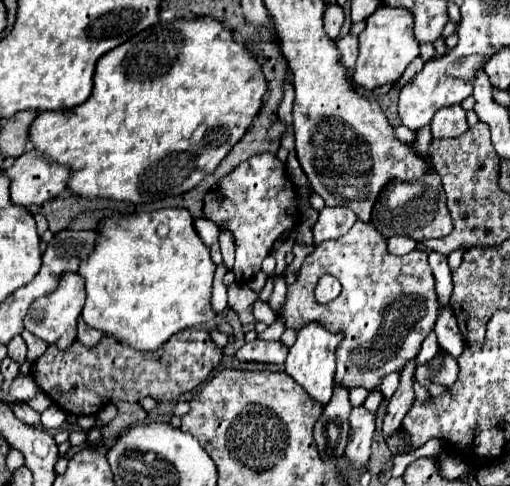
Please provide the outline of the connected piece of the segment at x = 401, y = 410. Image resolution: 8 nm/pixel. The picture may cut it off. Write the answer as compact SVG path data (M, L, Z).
M410 360L400 372L400 386L388 402L388 412L382 426L386 438L400 428L404 416L408 414L408 408L412 408L414 404L414 372L416 372L416 360Z

